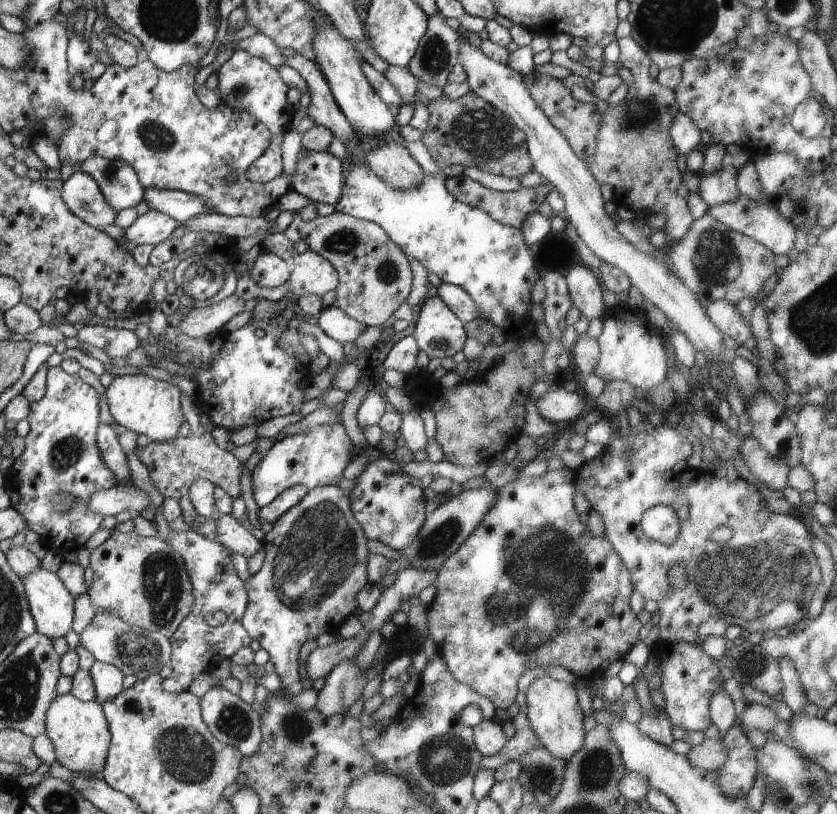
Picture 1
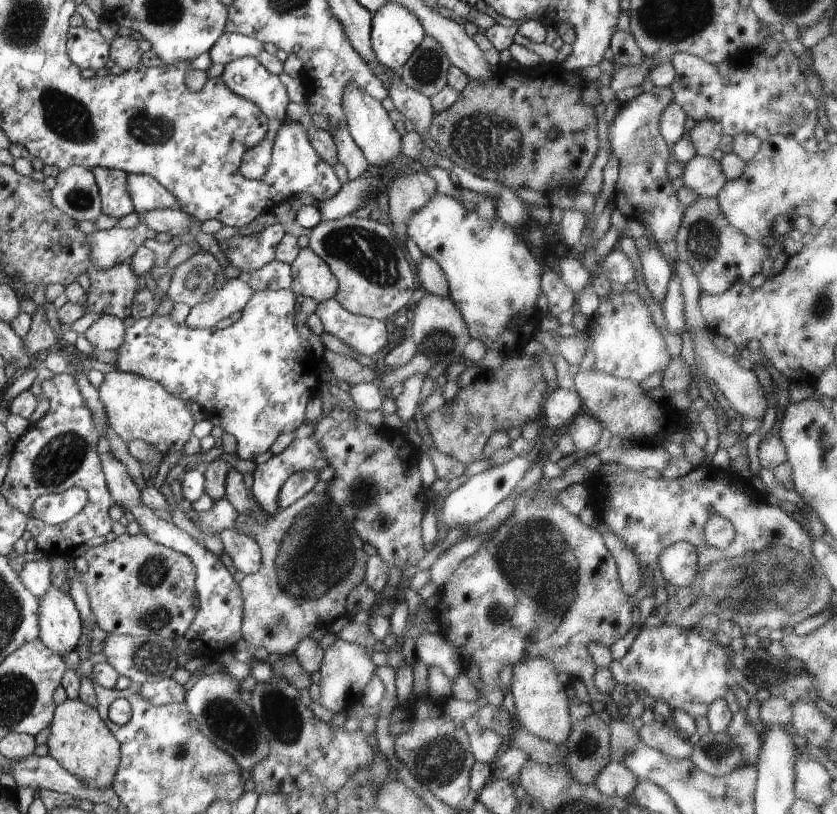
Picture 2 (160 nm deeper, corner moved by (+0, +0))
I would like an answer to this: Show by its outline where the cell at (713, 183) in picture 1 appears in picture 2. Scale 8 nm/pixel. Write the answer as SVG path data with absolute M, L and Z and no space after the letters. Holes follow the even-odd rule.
M698 154L684 165L681 176L684 184L695 190L698 197L716 197L728 180L717 160Z

